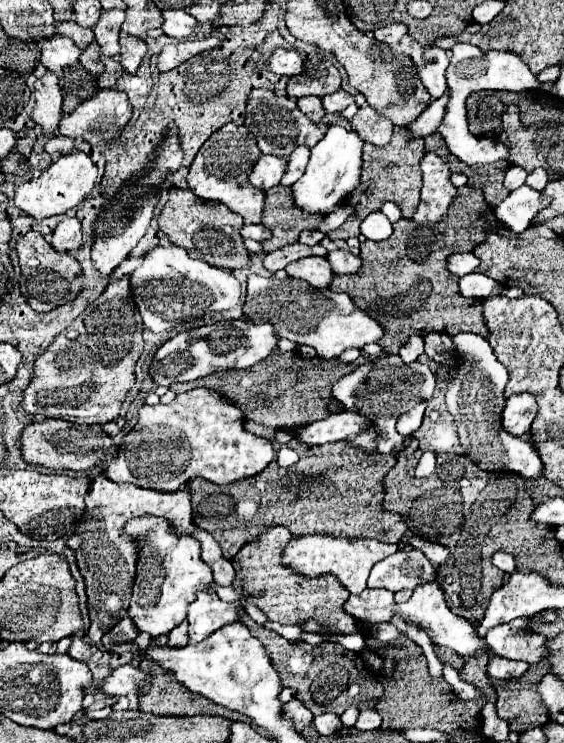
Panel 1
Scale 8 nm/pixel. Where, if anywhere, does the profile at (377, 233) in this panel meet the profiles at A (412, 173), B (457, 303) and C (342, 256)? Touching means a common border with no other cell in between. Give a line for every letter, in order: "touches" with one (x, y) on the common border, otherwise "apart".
A: touches (364, 219)
B: touches (384, 239)
C: apart

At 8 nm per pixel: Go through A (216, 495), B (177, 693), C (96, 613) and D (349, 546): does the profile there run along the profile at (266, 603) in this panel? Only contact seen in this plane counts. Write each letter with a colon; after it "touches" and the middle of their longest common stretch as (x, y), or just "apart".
A: touches (262, 531)
B: apart
C: touches (234, 572)
D: touches (311, 576)

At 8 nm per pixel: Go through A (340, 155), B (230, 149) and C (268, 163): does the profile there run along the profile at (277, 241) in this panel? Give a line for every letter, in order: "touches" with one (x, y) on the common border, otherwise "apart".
A: touches (302, 209)
B: touches (263, 206)
C: touches (272, 186)

